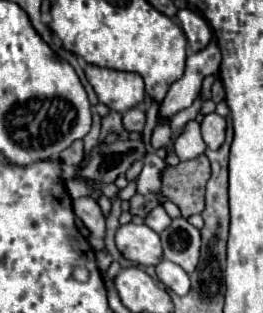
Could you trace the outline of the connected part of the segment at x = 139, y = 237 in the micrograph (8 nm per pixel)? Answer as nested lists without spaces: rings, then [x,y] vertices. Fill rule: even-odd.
[[[121,225],[115,235],[115,241],[123,257],[137,265],[159,265],[163,261],[161,239],[147,225]]]

